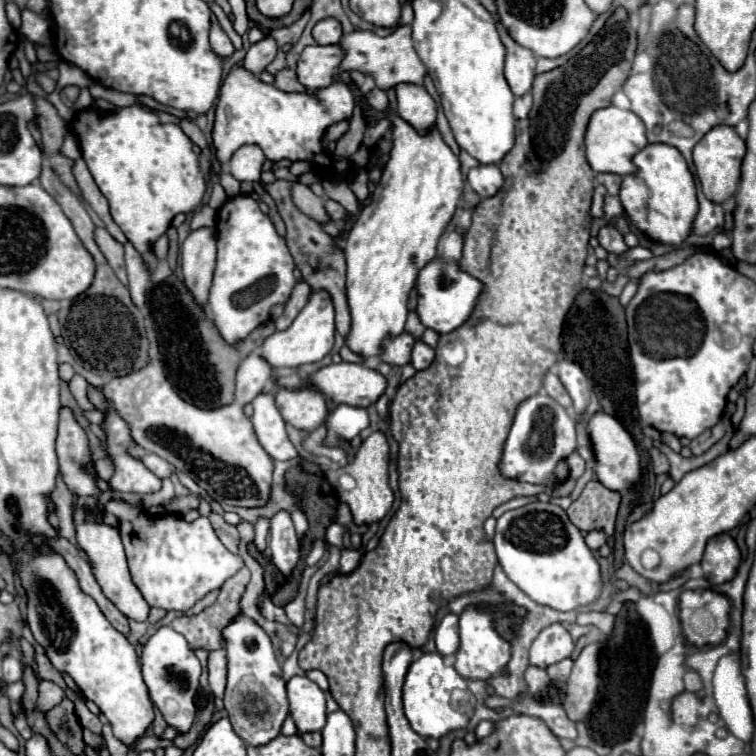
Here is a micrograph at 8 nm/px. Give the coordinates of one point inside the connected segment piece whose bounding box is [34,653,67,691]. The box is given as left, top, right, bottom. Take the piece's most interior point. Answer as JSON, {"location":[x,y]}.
{"location":[44,669]}

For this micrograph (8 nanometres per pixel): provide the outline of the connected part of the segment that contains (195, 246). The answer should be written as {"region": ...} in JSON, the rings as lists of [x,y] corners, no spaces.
{"region":[[[203,227],[185,239],[181,247],[181,269],[187,289],[193,293],[195,303],[207,309],[207,297],[211,289],[215,267],[215,229]]]}

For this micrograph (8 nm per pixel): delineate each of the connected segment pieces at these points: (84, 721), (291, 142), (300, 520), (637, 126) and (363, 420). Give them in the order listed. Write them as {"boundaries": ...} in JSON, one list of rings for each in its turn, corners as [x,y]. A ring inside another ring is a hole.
{"boundaries":[[[[67,689],[67,691],[65,691],[65,695],[67,695],[67,697],[71,697],[71,699],[75,701],[77,717],[79,717],[81,725],[83,725],[85,729],[93,731],[93,733],[101,733],[101,721],[99,721],[99,717],[97,717],[97,715],[93,715],[93,713],[87,709],[87,705],[85,705],[83,701],[79,701],[79,699],[77,699],[77,695],[75,695],[71,689]]],[[[235,65],[231,69],[231,73],[227,75],[223,87],[221,87],[221,99],[217,105],[217,113],[215,113],[215,127],[213,127],[213,145],[217,149],[217,159],[219,163],[227,163],[231,159],[231,155],[247,143],[255,143],[259,147],[263,147],[263,153],[269,161],[281,161],[281,159],[289,159],[289,161],[307,161],[311,165],[321,165],[321,167],[333,167],[333,157],[325,153],[323,149],[323,135],[325,131],[339,123],[339,121],[347,121],[353,113],[353,93],[347,89],[347,85],[343,81],[335,81],[325,89],[317,89],[317,91],[305,91],[305,95],[301,93],[285,93],[281,89],[277,89],[275,85],[267,85],[261,79],[257,79],[253,73],[249,73],[247,69],[243,69],[241,65]]],[[[301,509],[293,511],[291,519],[293,519],[293,525],[295,525],[295,529],[297,529],[297,537],[301,539],[303,533],[307,531],[307,527],[309,527],[309,525],[307,525],[307,519],[305,519],[305,515],[303,515],[303,511],[301,511]]],[[[609,105],[609,107],[597,109],[591,115],[589,125],[587,125],[587,133],[585,133],[585,149],[587,149],[587,161],[593,171],[629,175],[635,171],[631,157],[639,149],[643,149],[645,145],[647,145],[645,125],[633,111],[625,111],[615,105]]],[[[339,405],[335,411],[331,411],[325,419],[327,435],[323,445],[327,447],[337,447],[341,441],[351,441],[357,437],[363,429],[369,427],[369,417],[367,411],[361,407],[349,407],[349,405]]]]}

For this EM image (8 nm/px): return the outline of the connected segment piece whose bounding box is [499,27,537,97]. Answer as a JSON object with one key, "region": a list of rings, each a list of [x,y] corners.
{"region":[[[499,27],[501,31],[501,39],[503,39],[503,45],[507,47],[507,57],[505,57],[505,79],[511,87],[511,91],[521,97],[525,93],[531,91],[531,83],[533,83],[533,77],[535,77],[535,55],[521,47],[519,43],[515,43],[507,31],[503,27]]]}

